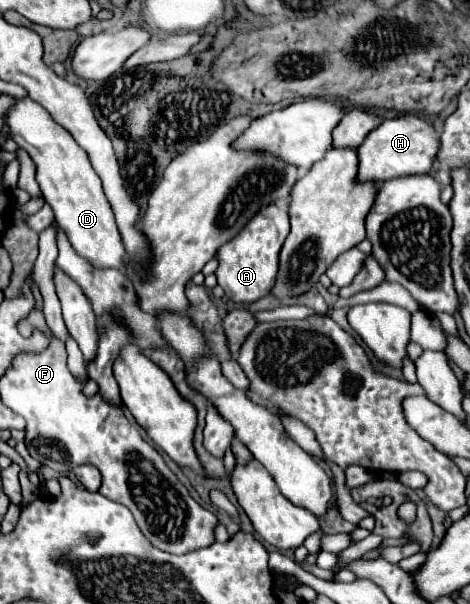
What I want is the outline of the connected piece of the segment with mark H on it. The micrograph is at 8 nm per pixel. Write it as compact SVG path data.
M404 115L398 119L386 119L380 127L372 129L358 149L358 175L356 183L374 183L376 187L386 179L398 179L404 175L424 175L432 169L438 153L436 129L414 117Z

